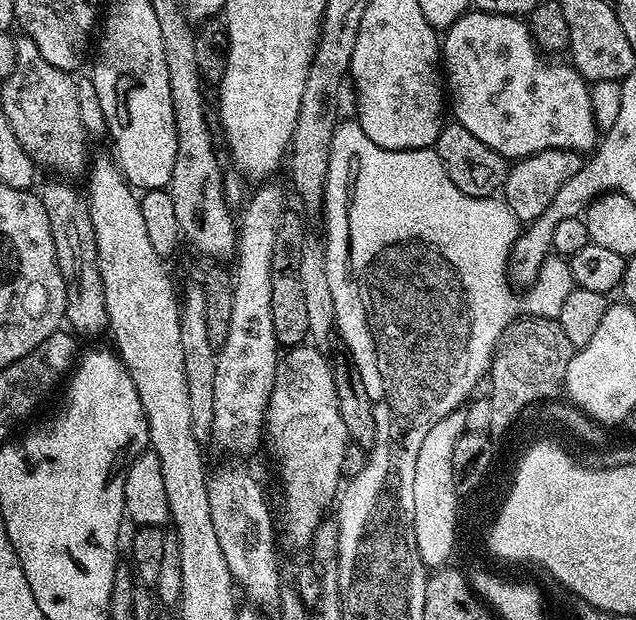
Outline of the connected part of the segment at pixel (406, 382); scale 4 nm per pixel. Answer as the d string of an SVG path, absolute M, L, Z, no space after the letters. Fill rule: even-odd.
M355 121L338 122L335 133L331 137L329 164L325 177L324 215L323 246L327 282L331 285L331 301L335 305L335 327L339 335L345 338L350 351L348 354L357 372L361 374L361 380L367 389L367 397L371 397L373 402L373 416L377 426L376 431L373 432L374 444L385 455L394 453L398 457L415 457L415 453L419 453L419 445L423 445L423 437L427 429L431 429L435 421L447 417L447 413L462 408L474 394L472 391L476 389L477 382L480 379L482 382L488 376L489 366L493 363L493 351L497 348L503 329L507 329L509 322L522 314L521 303L517 300L518 292L511 286L507 274L509 254L523 230L522 224L515 217L515 213L511 213L504 198L480 199L463 193L463 189L459 189L459 185L455 185L451 177L447 177L443 169L443 161L433 147L424 147L418 151L383 149L375 145L375 141L371 141L371 137L367 137L367 133L363 133L363 129ZM337 219L345 219L345 227L349 230L349 275L343 276L342 279L337 278L337 262L341 259L341 247L337 244Z

